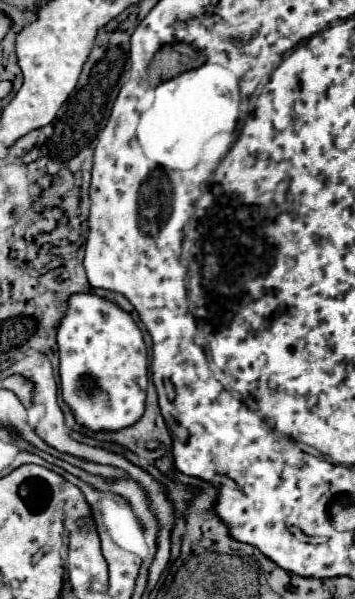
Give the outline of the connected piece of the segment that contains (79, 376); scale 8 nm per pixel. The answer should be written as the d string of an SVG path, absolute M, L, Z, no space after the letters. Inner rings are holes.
M73 293L67 301L67 311L57 329L59 345L59 377L61 393L65 403L71 407L77 423L93 431L119 431L137 423L145 411L145 387L147 387L147 347L141 329L135 325L133 317L121 309L117 303L93 295L93 293Z

